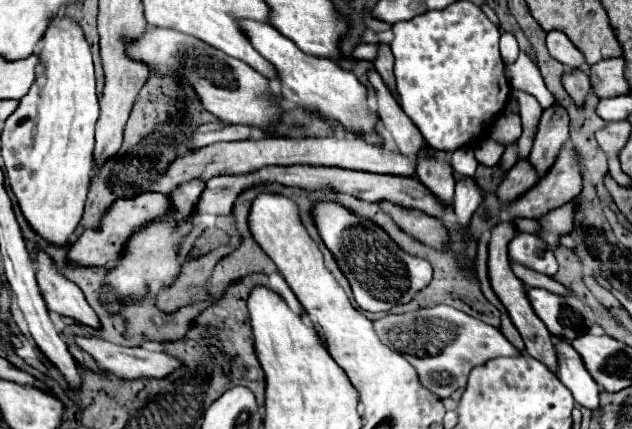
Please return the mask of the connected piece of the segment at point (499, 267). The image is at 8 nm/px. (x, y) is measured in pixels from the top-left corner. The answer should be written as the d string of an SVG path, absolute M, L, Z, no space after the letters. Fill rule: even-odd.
M499 221L493 231L491 231L491 241L489 241L489 279L491 279L491 287L497 293L497 297L501 299L501 303L505 305L513 325L517 327L517 331L523 337L525 343L525 351L535 357L537 361L541 361L543 365L547 365L547 369L551 373L557 373L557 357L555 357L555 349L551 345L551 333L545 329L543 321L533 313L527 297L525 297L525 289L523 283L515 277L509 259L507 259L507 243L517 235L517 225L513 221Z

